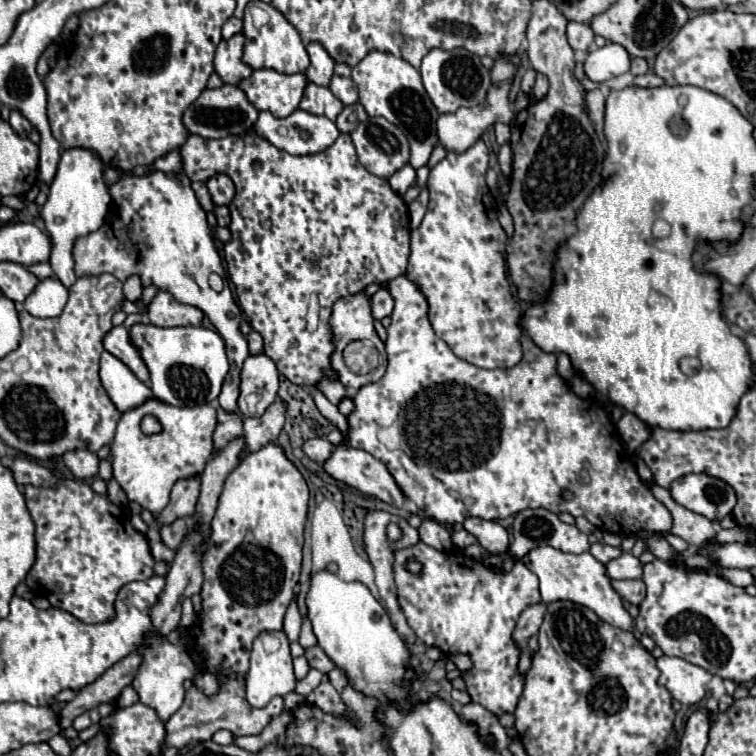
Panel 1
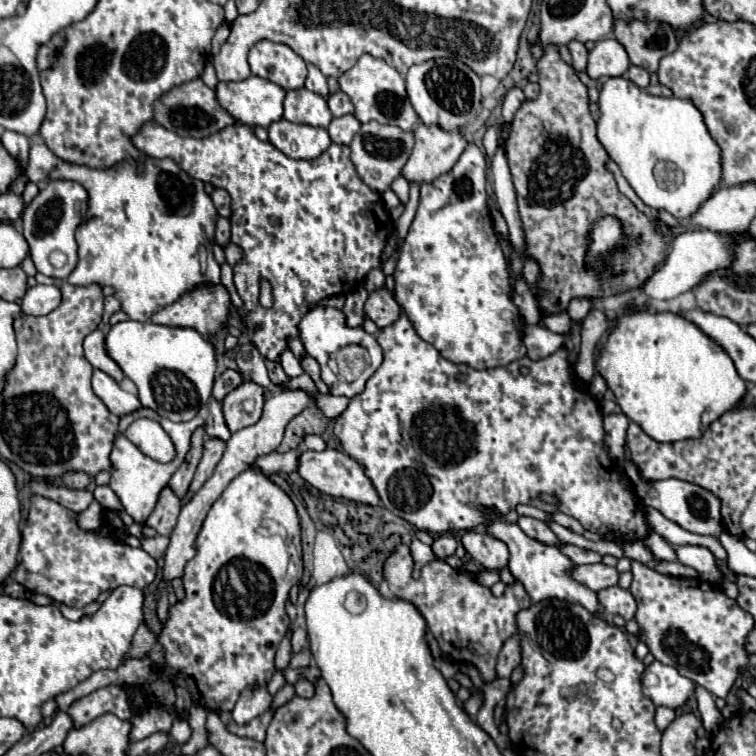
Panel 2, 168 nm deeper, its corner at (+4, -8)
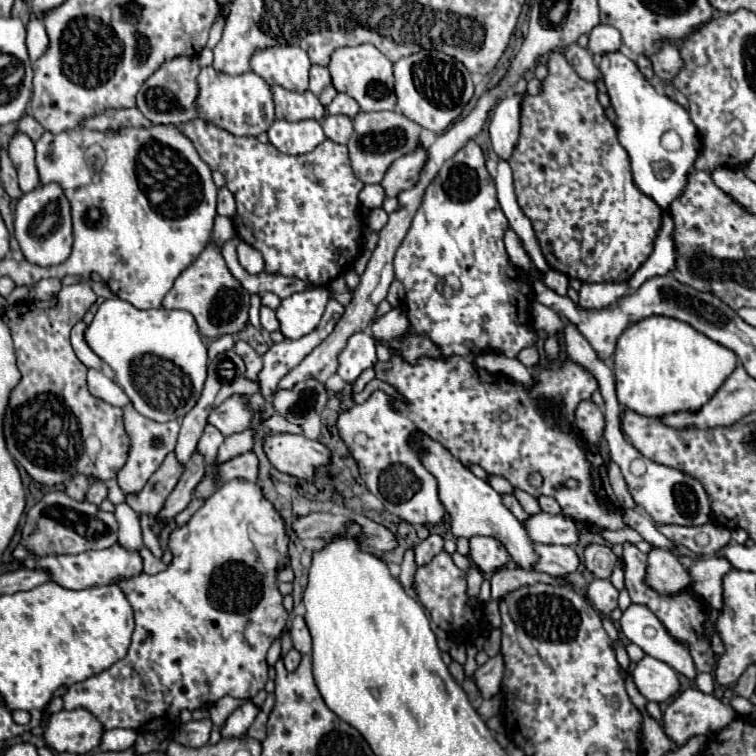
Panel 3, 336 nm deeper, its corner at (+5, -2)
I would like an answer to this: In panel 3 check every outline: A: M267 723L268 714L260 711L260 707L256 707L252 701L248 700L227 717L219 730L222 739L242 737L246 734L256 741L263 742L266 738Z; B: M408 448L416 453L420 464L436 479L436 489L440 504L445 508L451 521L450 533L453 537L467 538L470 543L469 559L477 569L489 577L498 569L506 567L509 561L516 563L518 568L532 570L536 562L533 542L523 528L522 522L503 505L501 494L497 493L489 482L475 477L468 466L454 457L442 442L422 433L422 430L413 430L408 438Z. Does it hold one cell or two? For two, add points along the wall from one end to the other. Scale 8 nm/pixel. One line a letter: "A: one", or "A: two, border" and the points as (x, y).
A: two, border (259, 710), (252, 722), (246, 733)
B: two, border (468, 539), (476, 535), (494, 536), (508, 551), (512, 560)

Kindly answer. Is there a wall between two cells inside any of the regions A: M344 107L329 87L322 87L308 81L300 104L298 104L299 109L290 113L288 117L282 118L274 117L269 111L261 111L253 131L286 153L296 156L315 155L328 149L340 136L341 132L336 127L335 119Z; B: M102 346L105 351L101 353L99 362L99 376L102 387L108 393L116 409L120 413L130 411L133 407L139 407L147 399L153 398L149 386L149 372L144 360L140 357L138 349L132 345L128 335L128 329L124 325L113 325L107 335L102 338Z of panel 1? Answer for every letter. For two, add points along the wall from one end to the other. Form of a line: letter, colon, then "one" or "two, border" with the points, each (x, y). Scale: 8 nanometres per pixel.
A: two, border (299, 108), (314, 114), (327, 116), (334, 121)
B: two, border (105, 351), (113, 354), (140, 380), (148, 384)

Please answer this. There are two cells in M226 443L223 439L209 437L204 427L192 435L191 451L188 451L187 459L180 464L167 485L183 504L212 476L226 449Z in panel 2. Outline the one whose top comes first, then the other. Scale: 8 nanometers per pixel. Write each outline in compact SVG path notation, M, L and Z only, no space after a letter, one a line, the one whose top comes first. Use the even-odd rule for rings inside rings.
M204 427L199 428L192 435L191 451L188 451L187 459L184 459L184 463L180 464L180 467L174 472L170 481L168 481L167 487L173 491L178 499L184 500L184 497L186 497L190 490L190 484L202 457L203 435L205 435Z
M208 434L203 435L202 457L190 484L190 490L184 500L182 500L183 504L187 503L192 498L192 494L199 491L200 487L212 476L226 449L226 443L227 441L223 441L223 439L209 437Z

